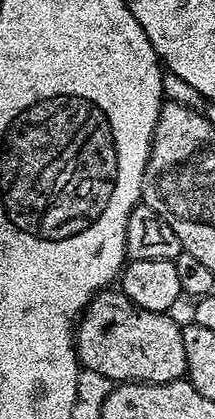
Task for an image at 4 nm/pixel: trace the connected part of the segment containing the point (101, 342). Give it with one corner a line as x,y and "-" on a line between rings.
103,290
90,299
90,305
83,308
76,324
76,347
78,362
82,368
96,370
111,382
128,384
163,384
180,380
186,376
184,358
183,325
165,312
149,312
131,302
121,290

